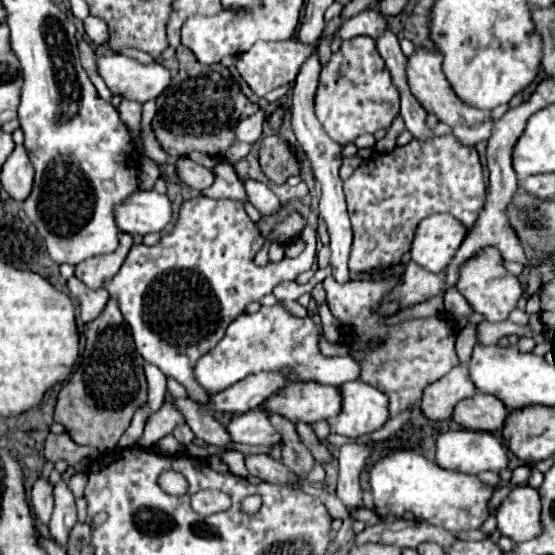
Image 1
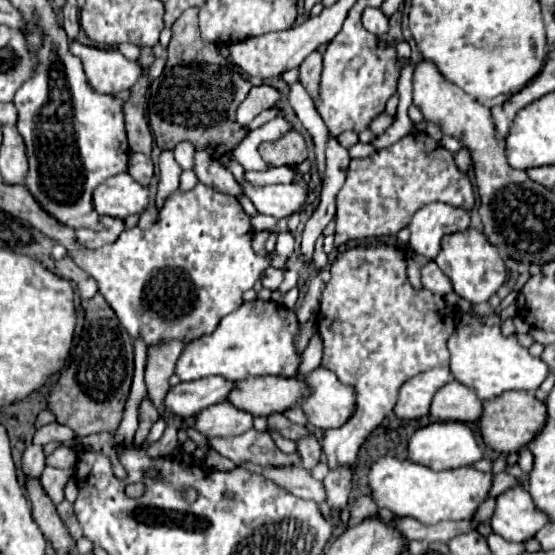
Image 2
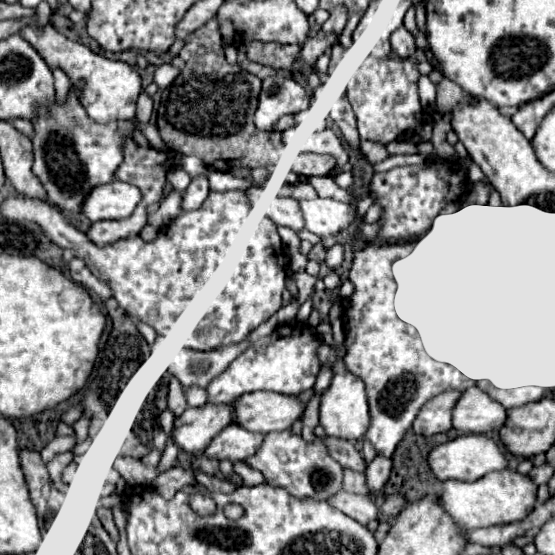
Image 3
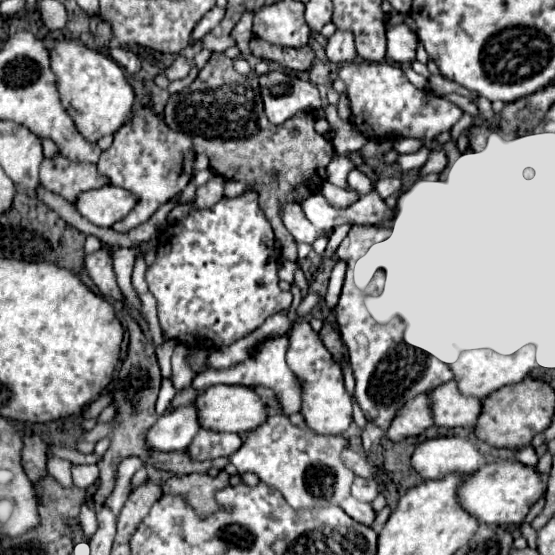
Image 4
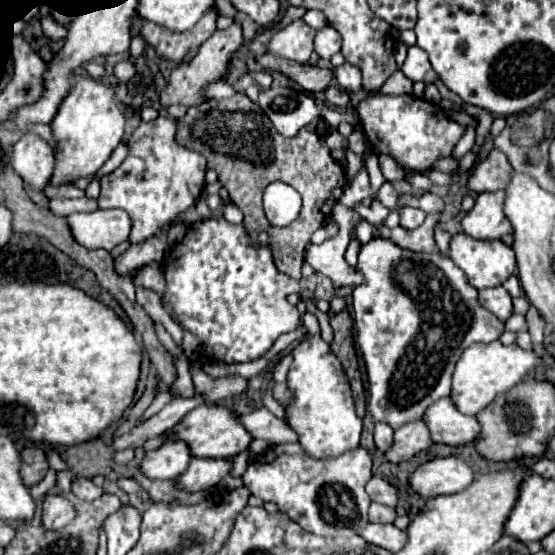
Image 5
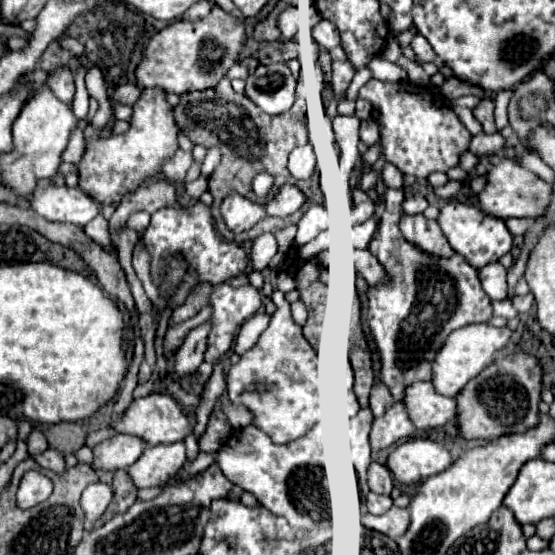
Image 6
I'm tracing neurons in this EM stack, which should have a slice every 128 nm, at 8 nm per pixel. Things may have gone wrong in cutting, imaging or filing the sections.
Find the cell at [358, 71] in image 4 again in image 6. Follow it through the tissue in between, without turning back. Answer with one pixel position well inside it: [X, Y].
[422, 135]

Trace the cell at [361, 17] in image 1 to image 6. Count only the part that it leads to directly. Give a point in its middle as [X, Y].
[427, 52]

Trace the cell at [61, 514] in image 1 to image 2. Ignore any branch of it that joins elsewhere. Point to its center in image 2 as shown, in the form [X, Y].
[53, 480]

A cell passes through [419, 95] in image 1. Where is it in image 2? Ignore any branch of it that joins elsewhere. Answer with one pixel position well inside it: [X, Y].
[530, 223]

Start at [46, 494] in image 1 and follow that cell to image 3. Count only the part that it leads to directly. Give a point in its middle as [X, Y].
[62, 444]

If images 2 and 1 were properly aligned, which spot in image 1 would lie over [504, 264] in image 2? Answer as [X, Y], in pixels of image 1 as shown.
[516, 270]

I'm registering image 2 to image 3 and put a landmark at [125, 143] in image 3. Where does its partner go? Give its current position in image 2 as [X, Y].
[116, 135]

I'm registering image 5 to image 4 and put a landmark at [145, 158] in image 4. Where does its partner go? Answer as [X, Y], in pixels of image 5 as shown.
[151, 179]

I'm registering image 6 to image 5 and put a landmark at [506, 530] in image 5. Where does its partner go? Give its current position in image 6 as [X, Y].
[497, 513]

